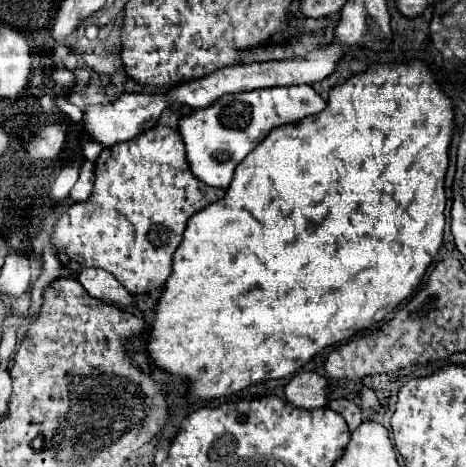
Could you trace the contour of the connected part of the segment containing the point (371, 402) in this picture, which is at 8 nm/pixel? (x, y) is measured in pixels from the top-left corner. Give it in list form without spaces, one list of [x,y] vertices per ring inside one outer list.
[[[363,387],[361,389],[361,407],[373,407],[373,409],[379,409],[379,401],[373,393],[371,387]]]

